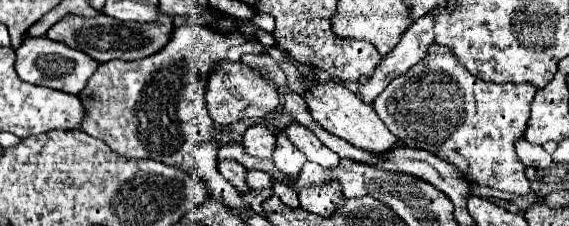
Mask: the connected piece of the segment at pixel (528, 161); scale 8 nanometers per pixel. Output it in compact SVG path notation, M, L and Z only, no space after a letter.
M521 139L519 143L515 143L515 149L525 167L545 169L551 165L551 155L545 153L545 149L541 145L533 145L533 143L527 143L525 139Z

